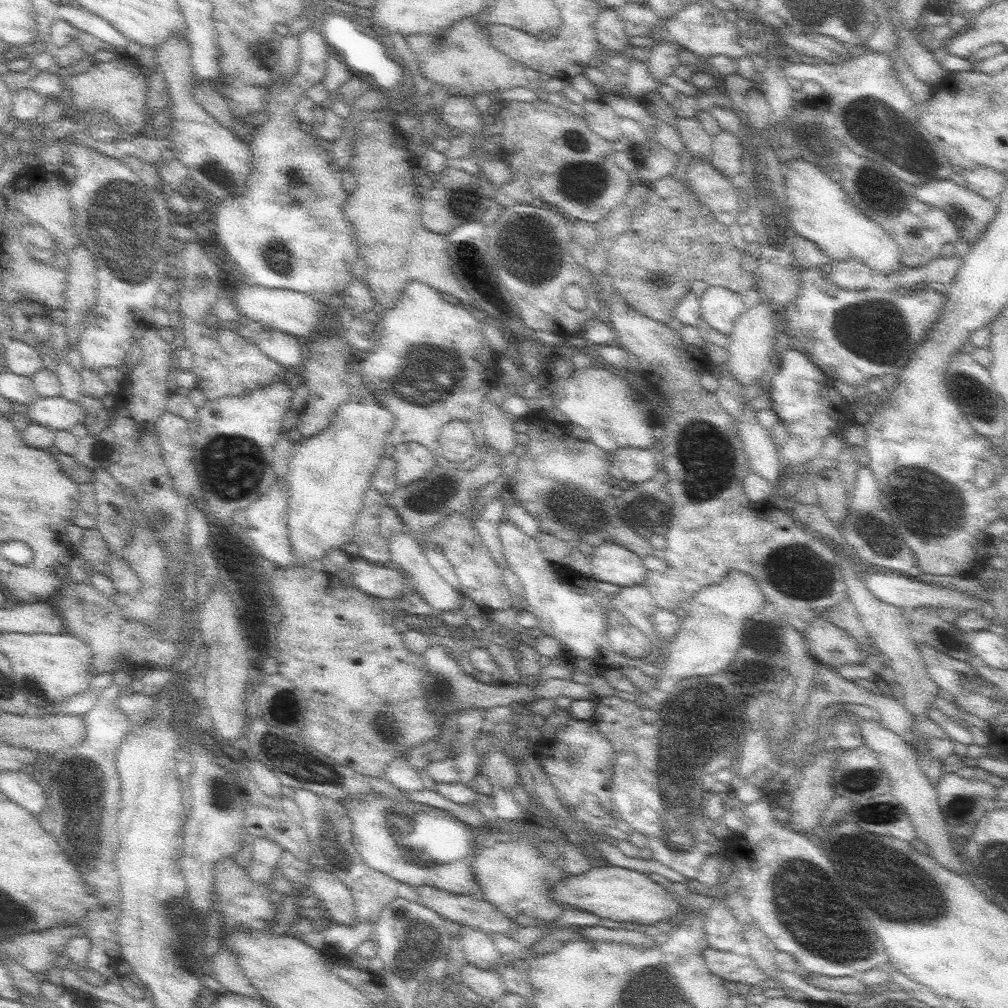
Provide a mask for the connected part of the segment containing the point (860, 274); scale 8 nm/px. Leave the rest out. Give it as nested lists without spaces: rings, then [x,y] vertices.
[[[861,260],[831,262],[831,280],[845,290],[863,290],[871,282],[871,268]]]

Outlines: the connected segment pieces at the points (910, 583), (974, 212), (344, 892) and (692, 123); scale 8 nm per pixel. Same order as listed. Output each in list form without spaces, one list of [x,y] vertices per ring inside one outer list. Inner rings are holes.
[[[863,572],[863,580],[865,580],[865,586],[883,602],[887,604],[893,604],[897,608],[903,608],[907,612],[915,610],[917,606],[929,606],[929,608],[965,608],[965,610],[977,610],[977,594],[963,594],[963,592],[953,592],[953,590],[947,590],[947,588],[933,588],[933,586],[927,586],[927,584],[921,584],[917,582],[915,578],[907,578],[905,574],[899,574],[899,572],[887,572],[887,574],[881,574],[881,572],[871,572],[871,574],[865,574]]]
[[[949,178],[949,180],[937,180],[937,182],[931,180],[931,182],[925,182],[923,186],[913,188],[913,190],[915,190],[917,200],[921,200],[923,204],[927,204],[931,208],[939,208],[949,218],[953,218],[953,222],[957,222],[957,228],[961,230],[961,240],[959,242],[965,242],[969,248],[975,246],[975,242],[979,240],[979,236],[985,234],[987,226],[995,218],[995,210],[997,210],[995,204],[991,204],[989,200],[977,196],[975,192],[969,192],[967,188],[961,188],[959,182],[953,180],[953,178]]]
[[[311,866],[309,874],[309,894],[319,900],[323,914],[341,926],[355,926],[355,902],[351,890],[331,872],[319,866]]]
[[[677,118],[675,130],[685,142],[685,148],[691,152],[693,158],[711,158],[713,150],[713,136],[701,126],[699,118]]]

